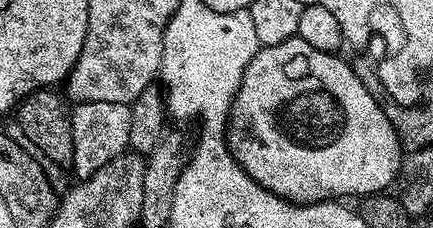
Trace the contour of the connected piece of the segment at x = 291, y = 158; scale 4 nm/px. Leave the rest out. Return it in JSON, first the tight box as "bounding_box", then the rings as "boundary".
{"bounding_box":[226,37,402,203],"boundary":[[[297,37],[288,41],[280,41],[280,45],[259,46],[255,50],[248,69],[244,69],[242,84],[236,93],[234,104],[230,106],[230,122],[226,124],[226,145],[234,154],[234,160],[260,186],[276,193],[282,199],[289,199],[292,203],[338,201],[346,197],[342,195],[358,195],[357,197],[376,195],[385,192],[389,188],[386,186],[393,179],[395,182],[402,170],[402,146],[398,140],[396,129],[390,124],[384,113],[382,103],[376,97],[372,97],[372,93],[368,93],[368,89],[364,89],[364,85],[360,85],[360,77],[356,77],[353,66],[349,62],[345,63],[344,60],[337,59],[338,57],[337,54],[328,51],[312,49],[312,45],[308,45],[308,41]]]}

